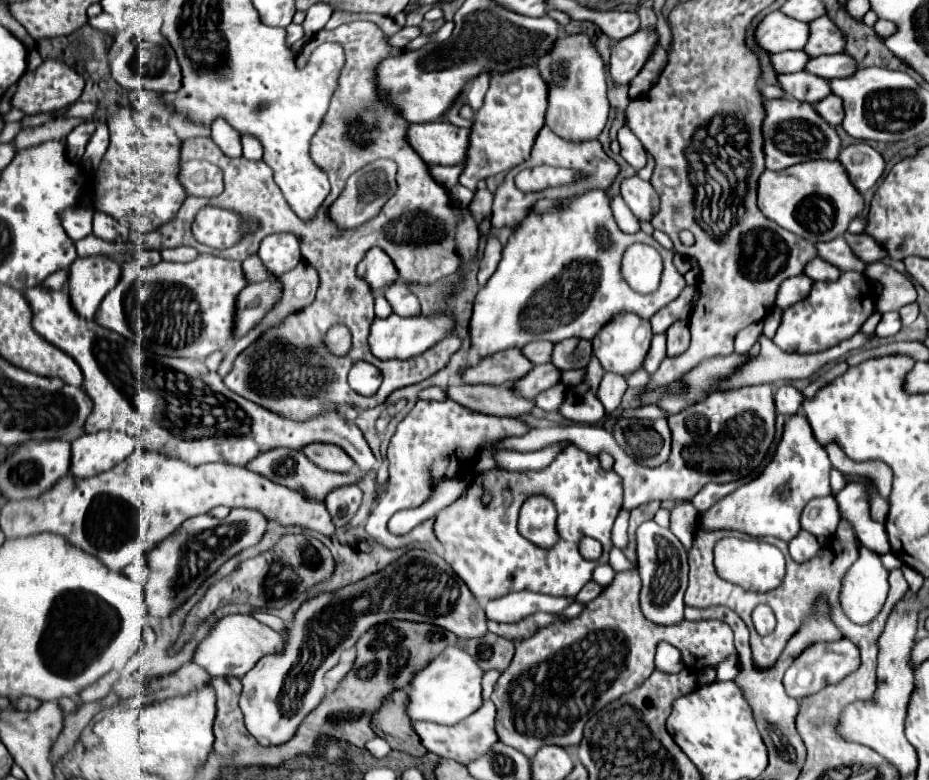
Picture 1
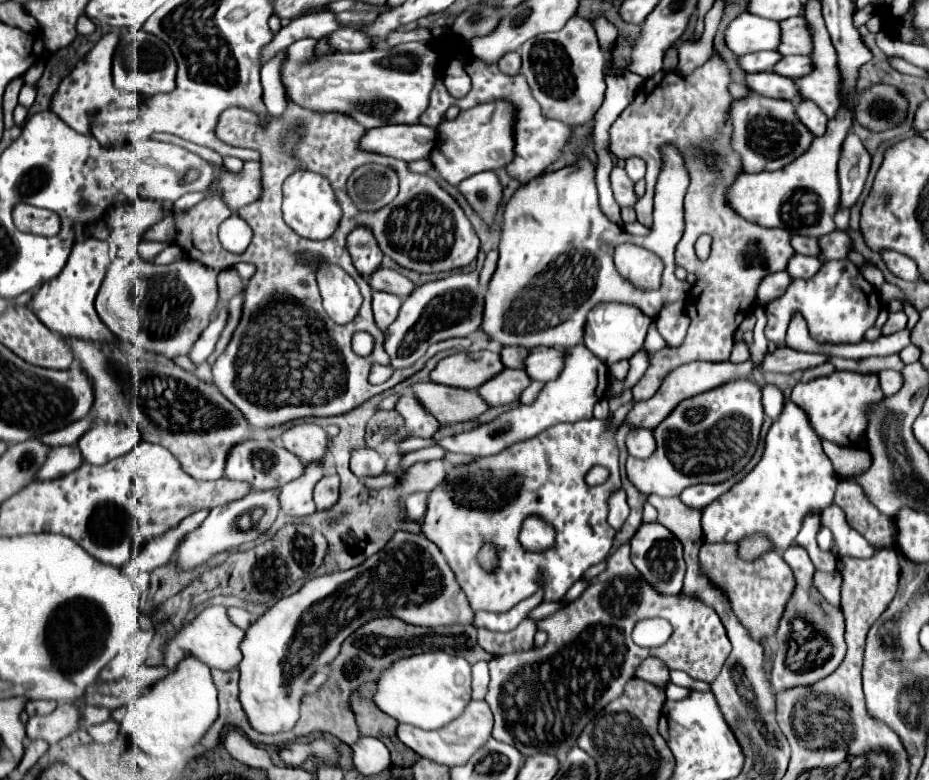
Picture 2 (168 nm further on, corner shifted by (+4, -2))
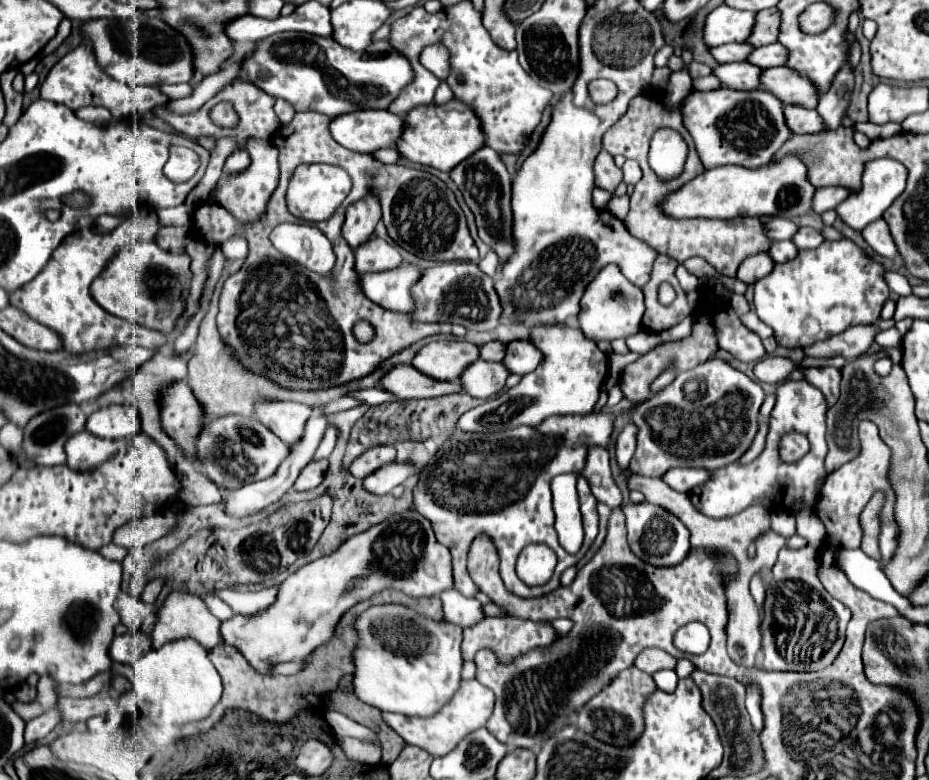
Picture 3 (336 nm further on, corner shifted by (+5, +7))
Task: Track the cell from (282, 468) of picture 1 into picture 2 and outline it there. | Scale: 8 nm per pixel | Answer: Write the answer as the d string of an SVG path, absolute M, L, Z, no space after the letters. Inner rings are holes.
M252 439L246 443L236 445L230 455L224 469L224 477L228 479L240 479L248 481L256 491L274 489L274 481L292 481L298 479L304 473L304 463L290 451L286 451L282 445L270 441L270 439Z

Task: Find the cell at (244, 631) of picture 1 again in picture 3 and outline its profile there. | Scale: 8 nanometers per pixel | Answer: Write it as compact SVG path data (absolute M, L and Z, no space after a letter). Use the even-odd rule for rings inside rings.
M173 590L167 594L165 602L161 604L161 608L157 610L157 622L153 626L151 638L153 638L153 648L161 648L167 642L173 640L181 640L181 638L193 638L197 640L201 646L205 646L207 650L213 650L217 644L221 644L221 636L219 636L219 624L221 620L215 618L205 602L201 598L197 598L191 592L179 592Z

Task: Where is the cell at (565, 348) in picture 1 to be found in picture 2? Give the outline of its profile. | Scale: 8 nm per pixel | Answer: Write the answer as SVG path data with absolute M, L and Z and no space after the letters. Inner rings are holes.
M534 347L526 359L526 373L534 381L548 383L564 369L564 349Z

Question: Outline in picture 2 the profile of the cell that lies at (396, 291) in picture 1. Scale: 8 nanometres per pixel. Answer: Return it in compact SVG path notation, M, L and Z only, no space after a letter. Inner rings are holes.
M380 267L376 275L370 275L368 283L372 291L388 291L392 295L400 295L402 299L406 299L414 291L414 283L408 277L400 275L398 271L384 269L384 267Z

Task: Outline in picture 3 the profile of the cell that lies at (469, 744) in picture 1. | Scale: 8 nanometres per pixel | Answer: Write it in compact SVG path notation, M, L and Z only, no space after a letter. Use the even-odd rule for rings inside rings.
M463 680L457 694L451 698L451 702L447 702L447 706L443 706L443 710L439 710L439 714L433 714L431 718L409 718L403 714L383 712L383 720L401 738L405 738L407 744L419 746L427 750L431 756L445 756L459 744L459 740L463 740L473 730L479 730L485 726L487 718L493 712L493 702L495 702L495 694L491 694L487 686L479 684L477 680Z

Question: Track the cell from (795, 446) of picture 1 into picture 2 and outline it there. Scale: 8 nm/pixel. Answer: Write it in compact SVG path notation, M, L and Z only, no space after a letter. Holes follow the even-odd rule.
M786 401L782 415L772 423L766 435L766 449L760 463L740 483L720 495L720 499L702 509L704 541L740 541L744 535L760 531L768 535L776 551L782 553L794 545L802 517L808 511L818 511L832 503L836 485L838 475L822 451L808 417L800 407Z

